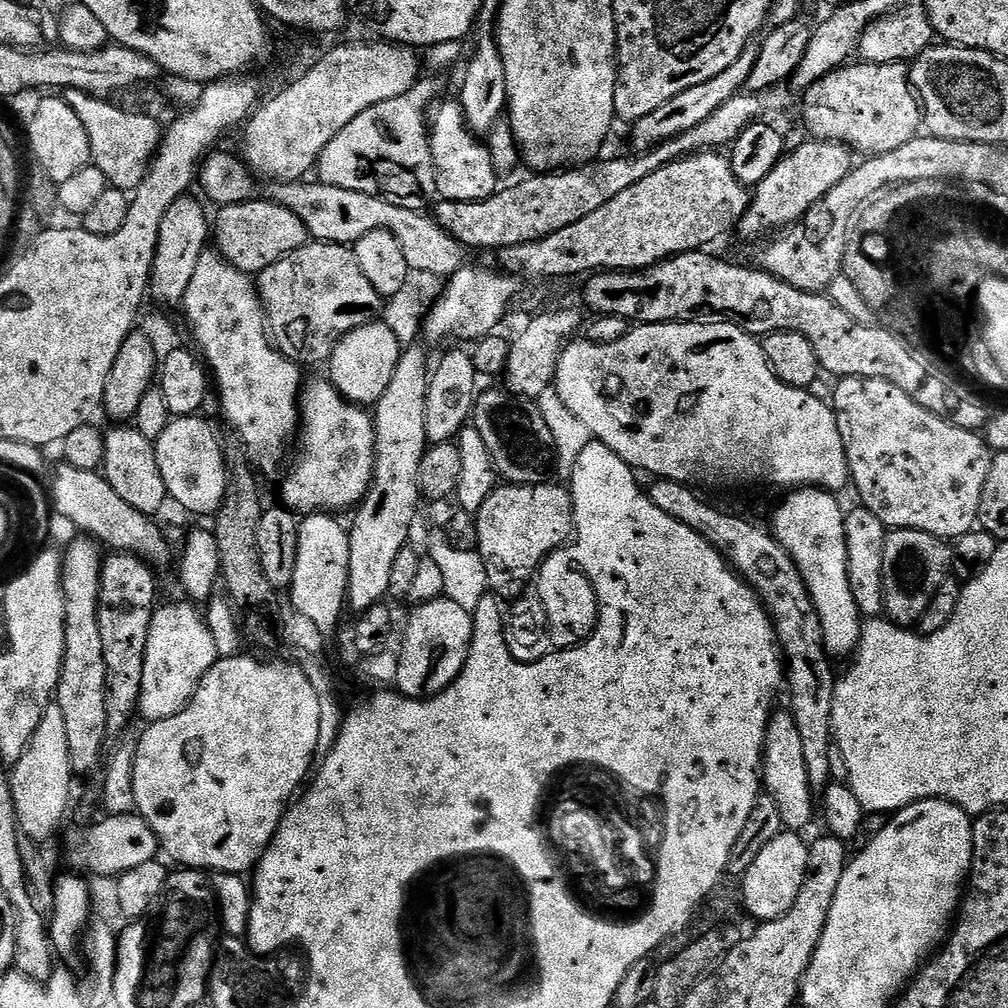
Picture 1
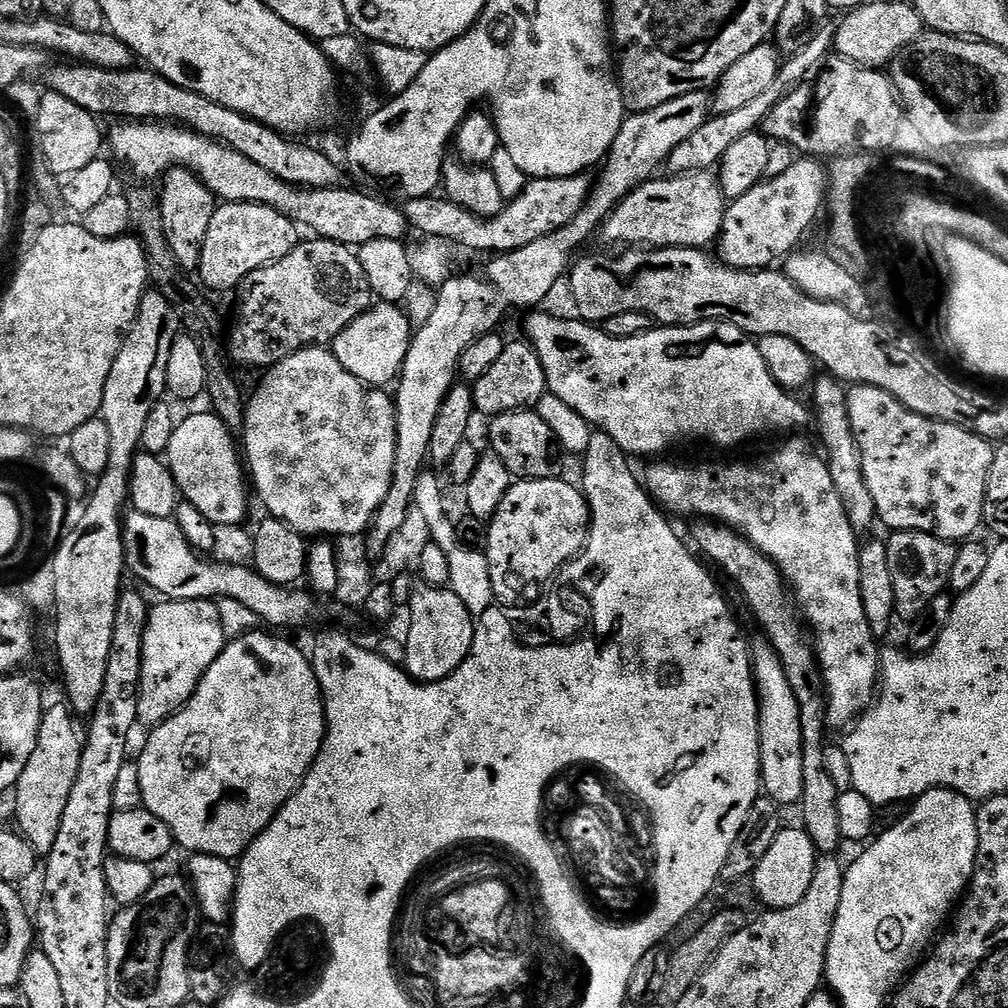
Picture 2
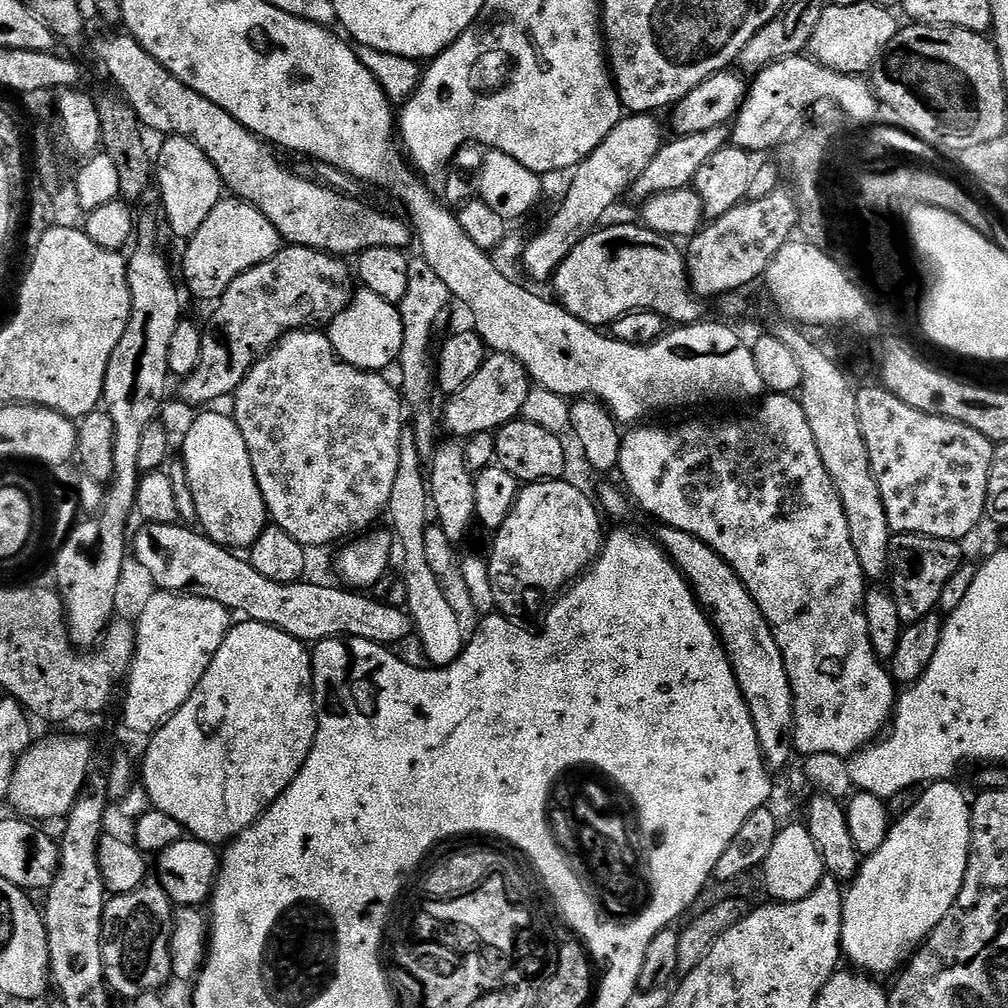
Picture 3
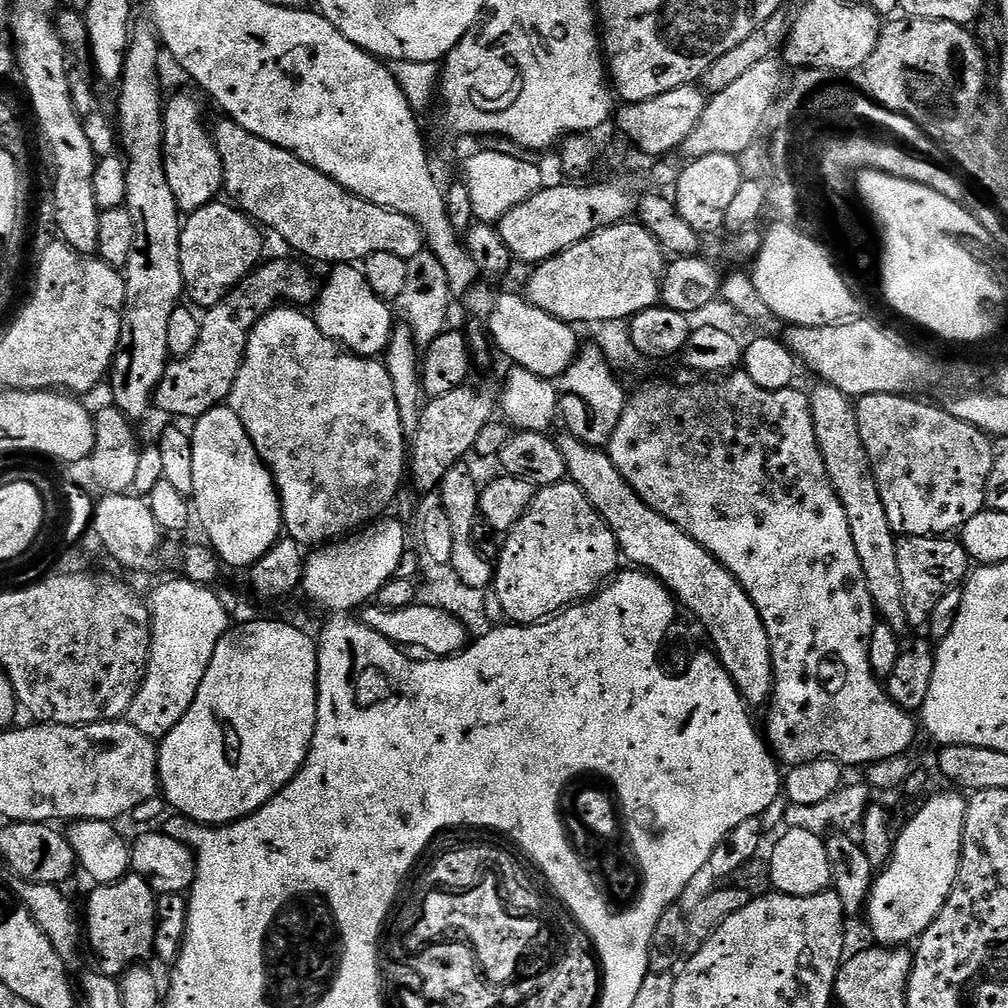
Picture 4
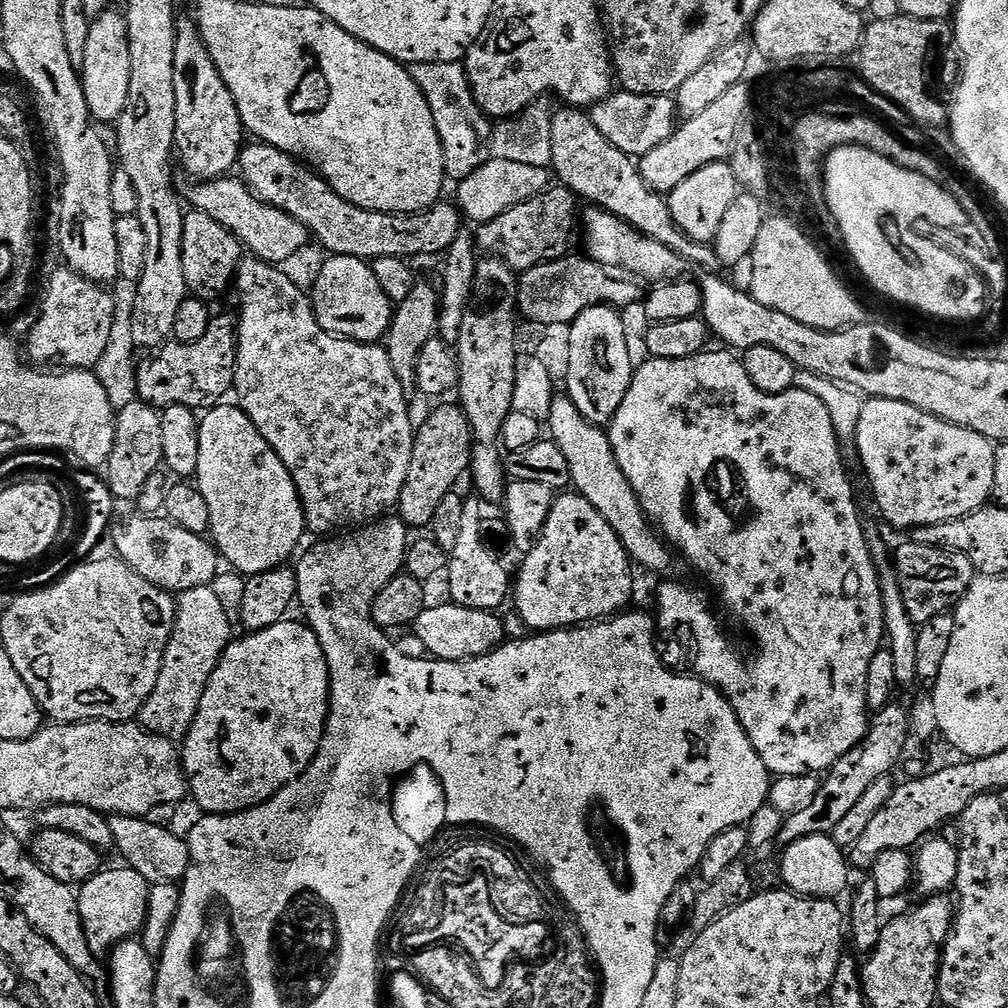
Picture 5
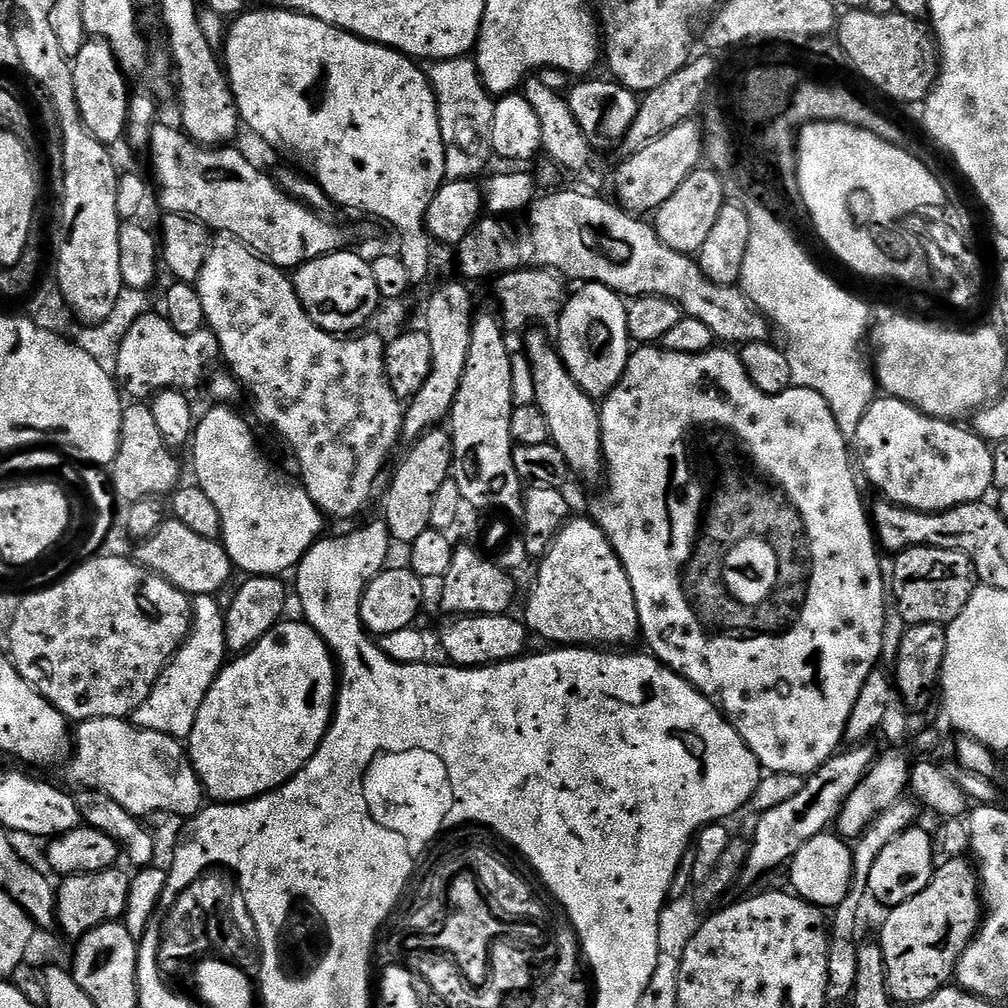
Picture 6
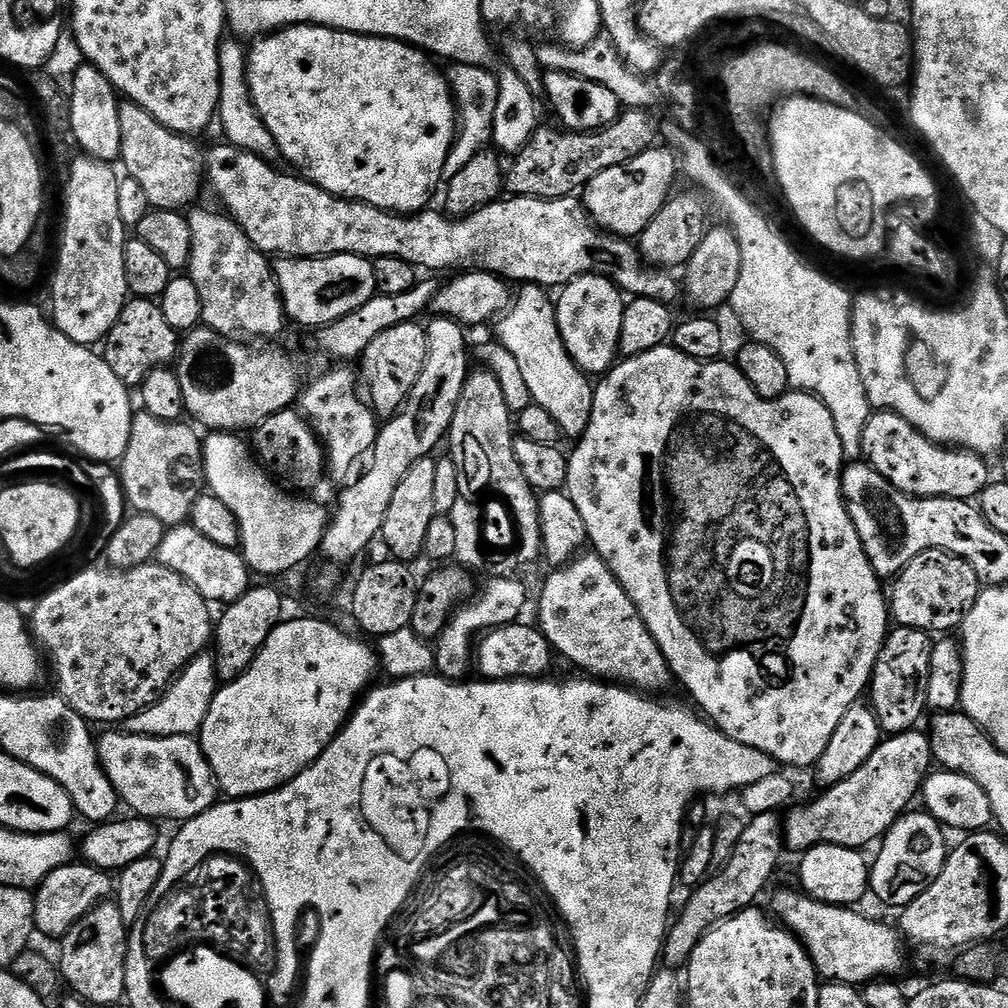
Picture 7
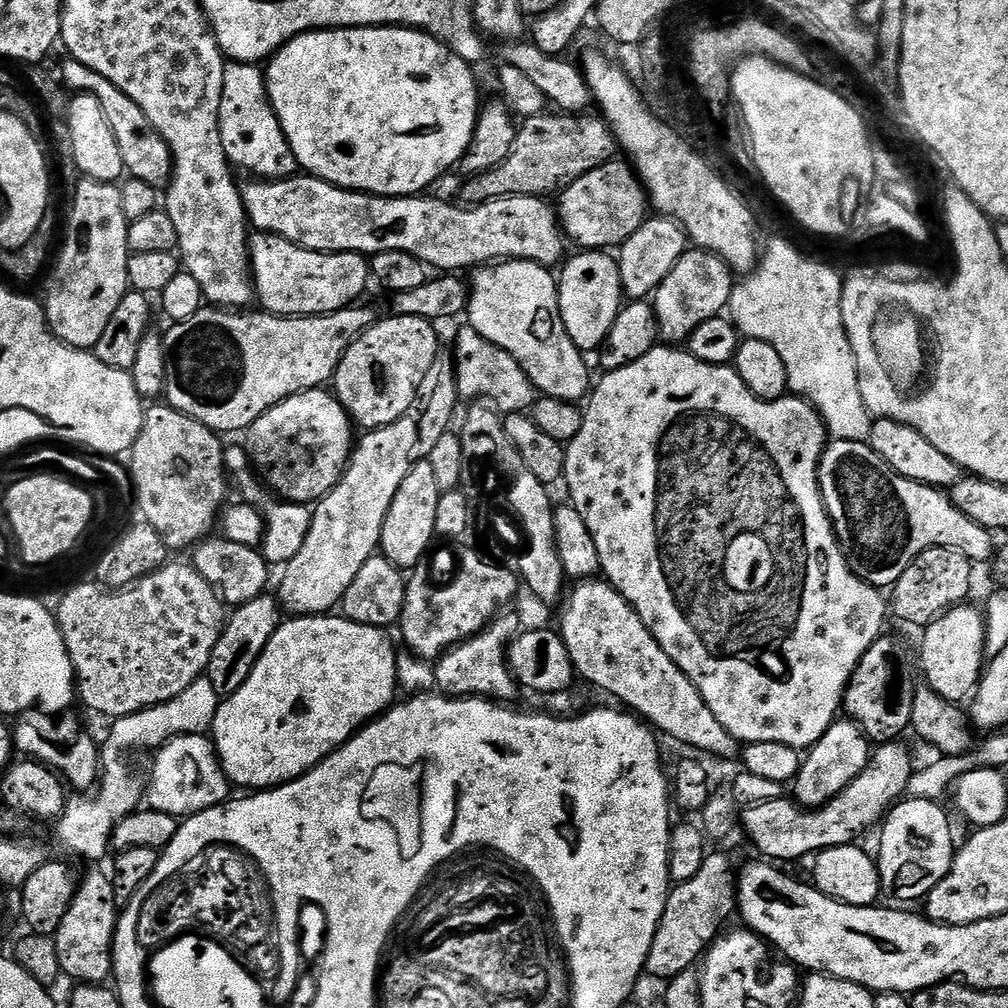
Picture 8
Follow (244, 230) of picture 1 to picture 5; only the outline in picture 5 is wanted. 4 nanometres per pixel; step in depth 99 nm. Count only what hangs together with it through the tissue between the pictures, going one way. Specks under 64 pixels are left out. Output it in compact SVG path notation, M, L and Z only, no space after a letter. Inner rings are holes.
M195 210L185 211L182 226L182 274L186 274L186 286L195 299L213 302L212 300L218 299L227 288L231 289L241 259L240 240L230 230L226 230L222 222L214 222L210 214Z

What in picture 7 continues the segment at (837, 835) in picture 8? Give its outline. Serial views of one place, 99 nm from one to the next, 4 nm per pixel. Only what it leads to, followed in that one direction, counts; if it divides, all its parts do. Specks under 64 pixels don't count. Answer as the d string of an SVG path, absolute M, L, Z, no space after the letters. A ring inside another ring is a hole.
M920 730L897 732L881 739L874 754L850 778L825 787L813 804L789 814L788 821L785 819L782 824L787 847L789 844L796 854L803 854L819 844L857 850L867 849L867 844L875 845L909 811L908 803L917 799L933 764L932 741Z

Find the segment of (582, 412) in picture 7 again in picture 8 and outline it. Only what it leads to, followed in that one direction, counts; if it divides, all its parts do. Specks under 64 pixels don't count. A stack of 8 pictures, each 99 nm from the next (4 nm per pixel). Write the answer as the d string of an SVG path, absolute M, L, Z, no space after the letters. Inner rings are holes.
M501 260L494 264L485 264L471 273L470 291L468 294L468 306L466 309L467 323L482 338L486 338L494 346L498 346L502 350L506 350L514 358L514 362L518 362L518 366L522 366L522 370L526 374L526 378L530 378L530 382L536 387L540 396L549 396L550 398L558 398L569 402L580 402L589 395L590 380L588 384L588 364L585 353L581 352L578 346L574 346L574 342L570 338L570 334L566 334L566 326L560 317L560 290L558 280L555 275L551 276L549 269L543 264L534 264L529 260Z

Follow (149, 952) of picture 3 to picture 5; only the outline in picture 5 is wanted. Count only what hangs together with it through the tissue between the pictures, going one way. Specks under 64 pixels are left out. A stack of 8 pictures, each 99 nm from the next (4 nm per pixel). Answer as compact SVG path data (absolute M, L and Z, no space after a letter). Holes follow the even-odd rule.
M127 866L108 868L96 873L79 885L76 902L86 936L86 946L97 958L107 957L123 940L131 940L144 928L149 882L138 870Z

